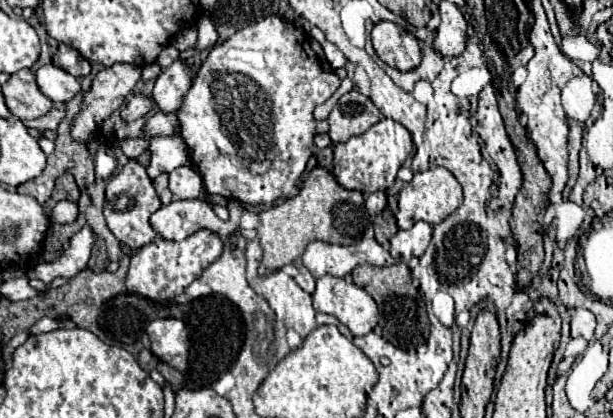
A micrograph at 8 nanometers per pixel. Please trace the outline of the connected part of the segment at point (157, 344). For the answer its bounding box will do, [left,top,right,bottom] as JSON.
[147,319,189,371]

